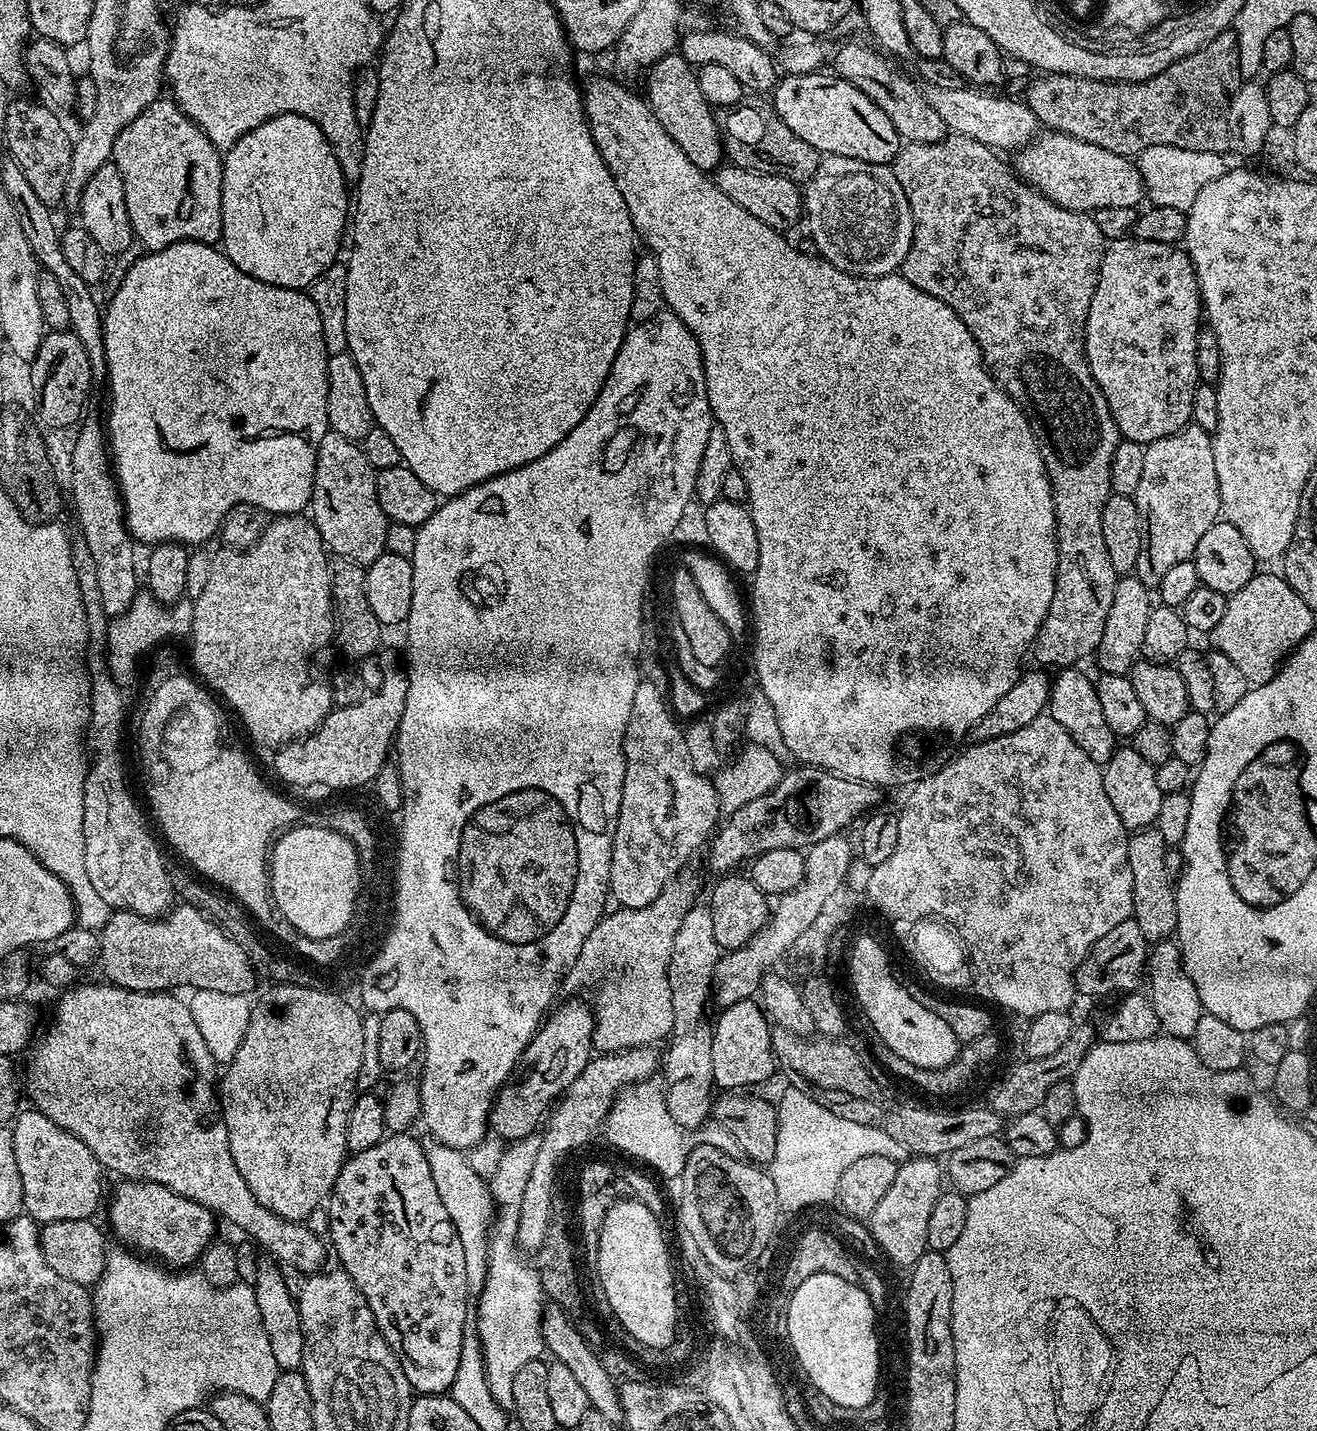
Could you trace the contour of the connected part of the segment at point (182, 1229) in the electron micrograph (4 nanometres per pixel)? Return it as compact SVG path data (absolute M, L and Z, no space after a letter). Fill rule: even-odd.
M126 1179L119 1183L112 1192L112 1205L108 1208L112 1232L120 1239L117 1241L172 1270L195 1265L215 1237L212 1235L218 1220L212 1211L161 1184Z

